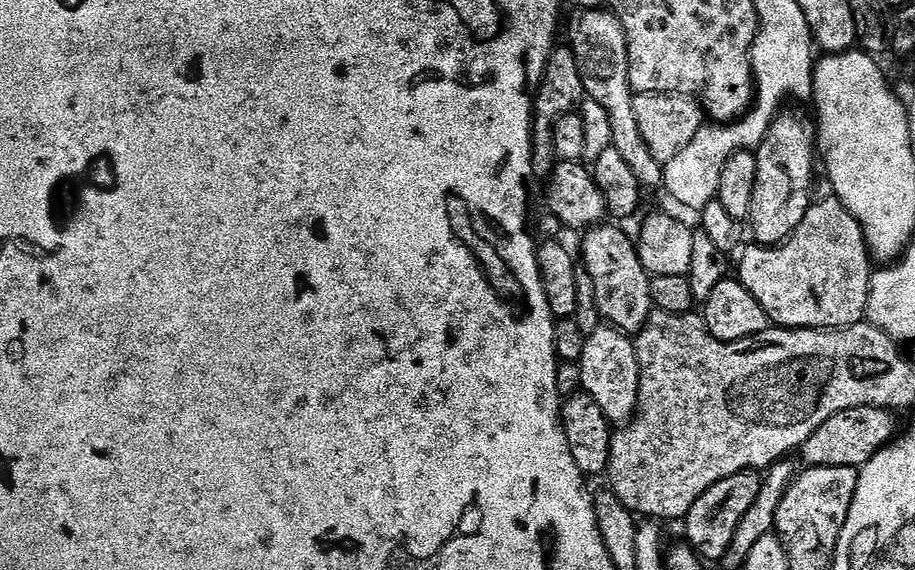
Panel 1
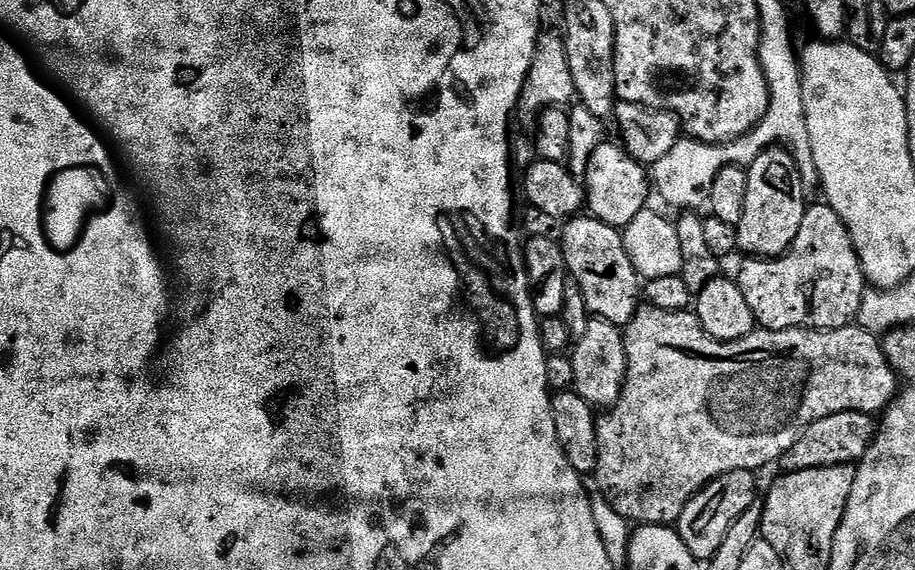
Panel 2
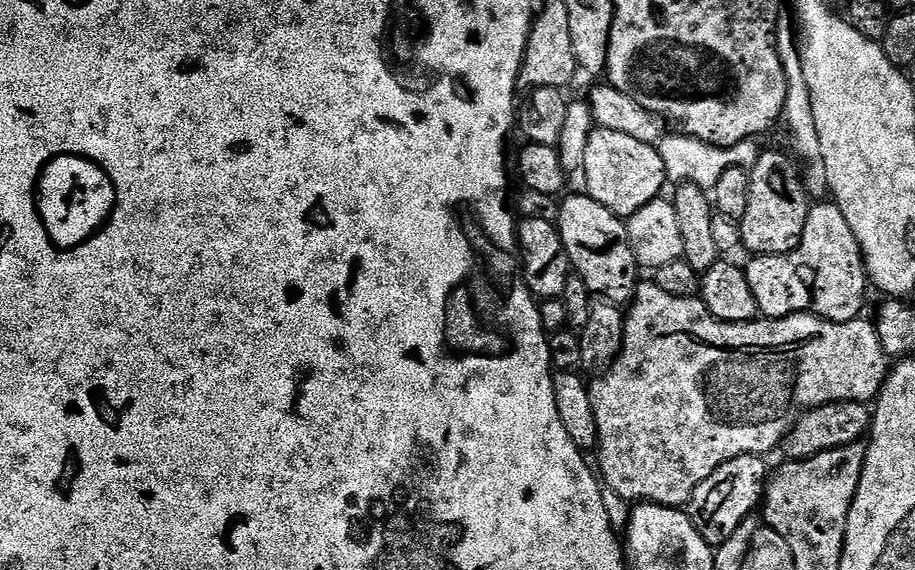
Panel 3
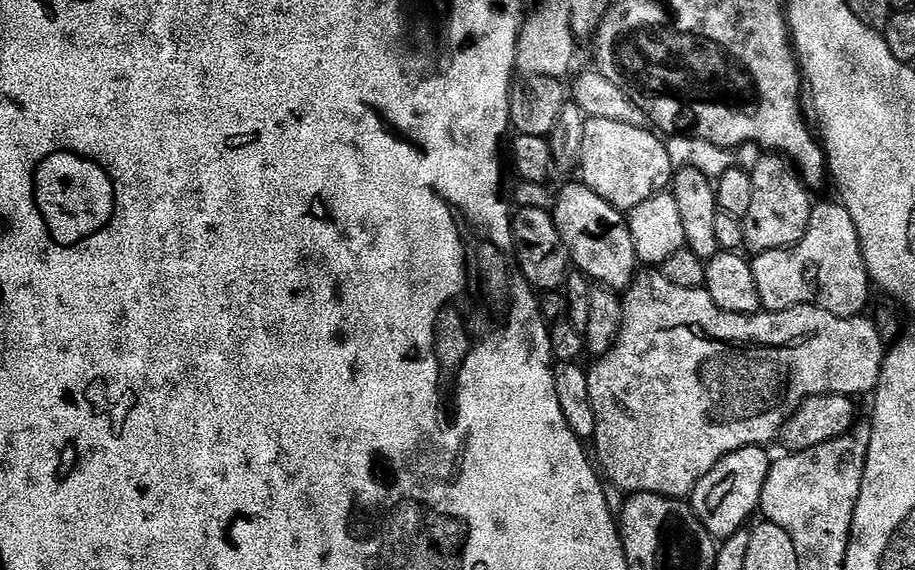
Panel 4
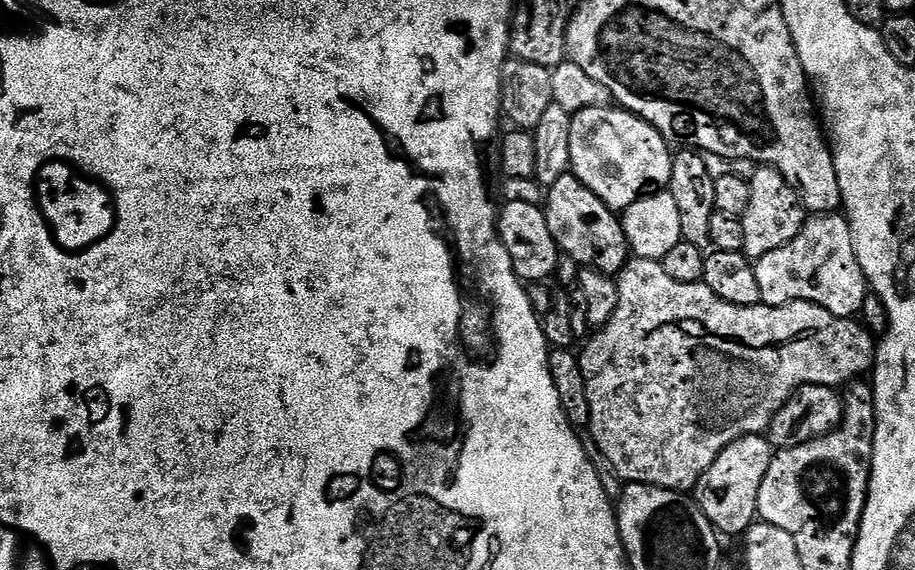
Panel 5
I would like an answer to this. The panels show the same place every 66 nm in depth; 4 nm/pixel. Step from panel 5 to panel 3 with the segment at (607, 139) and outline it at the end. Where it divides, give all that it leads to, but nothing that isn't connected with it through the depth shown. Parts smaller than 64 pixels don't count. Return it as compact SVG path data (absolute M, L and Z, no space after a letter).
M599 126L588 134L582 177L588 183L587 195L592 196L606 210L621 218L627 218L642 210L650 201L657 199L666 185L664 162L659 151L645 140L634 138L618 130Z

